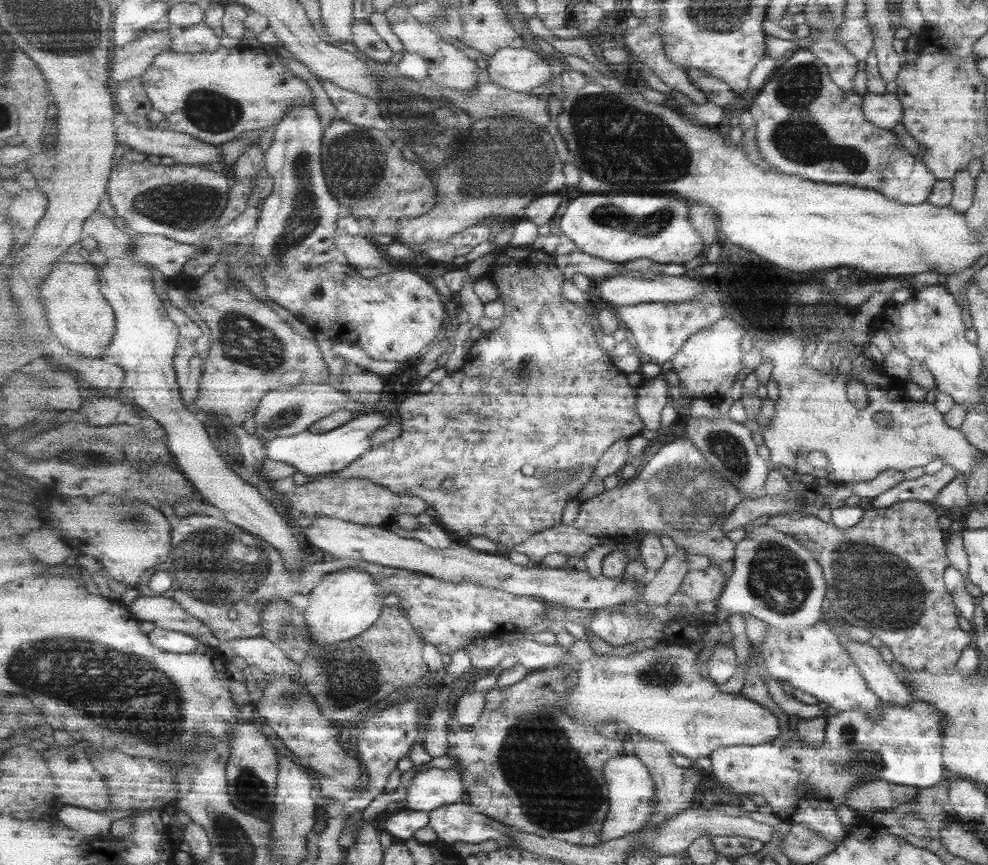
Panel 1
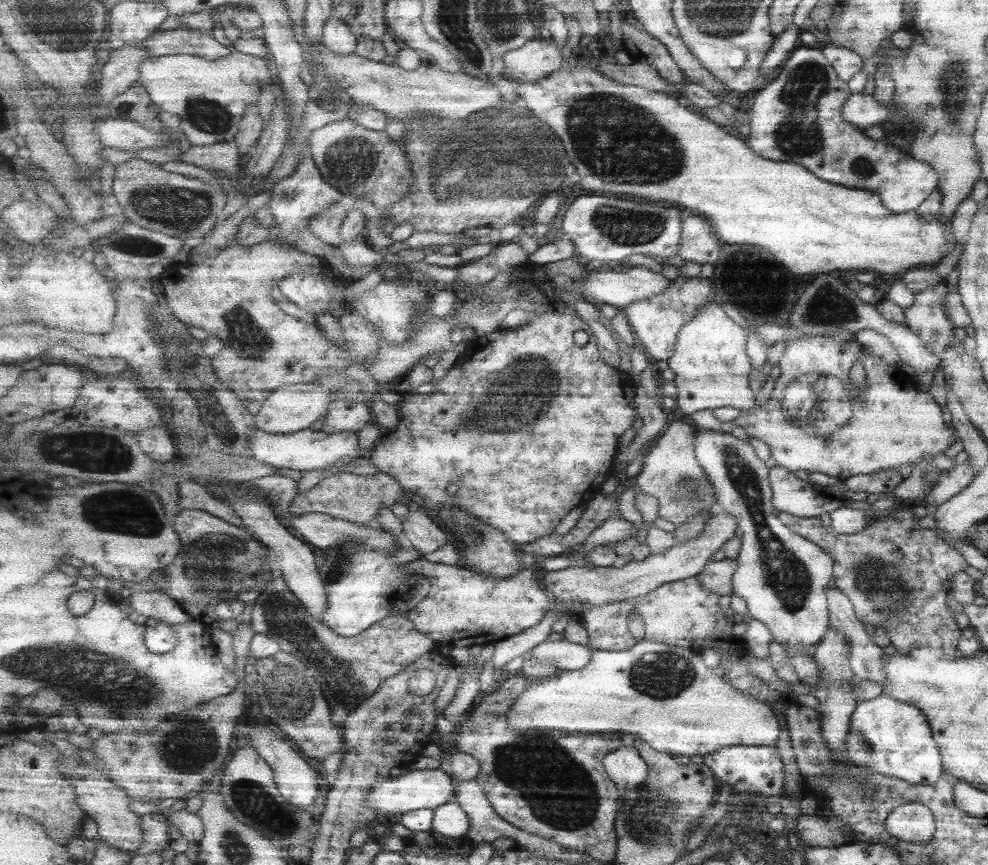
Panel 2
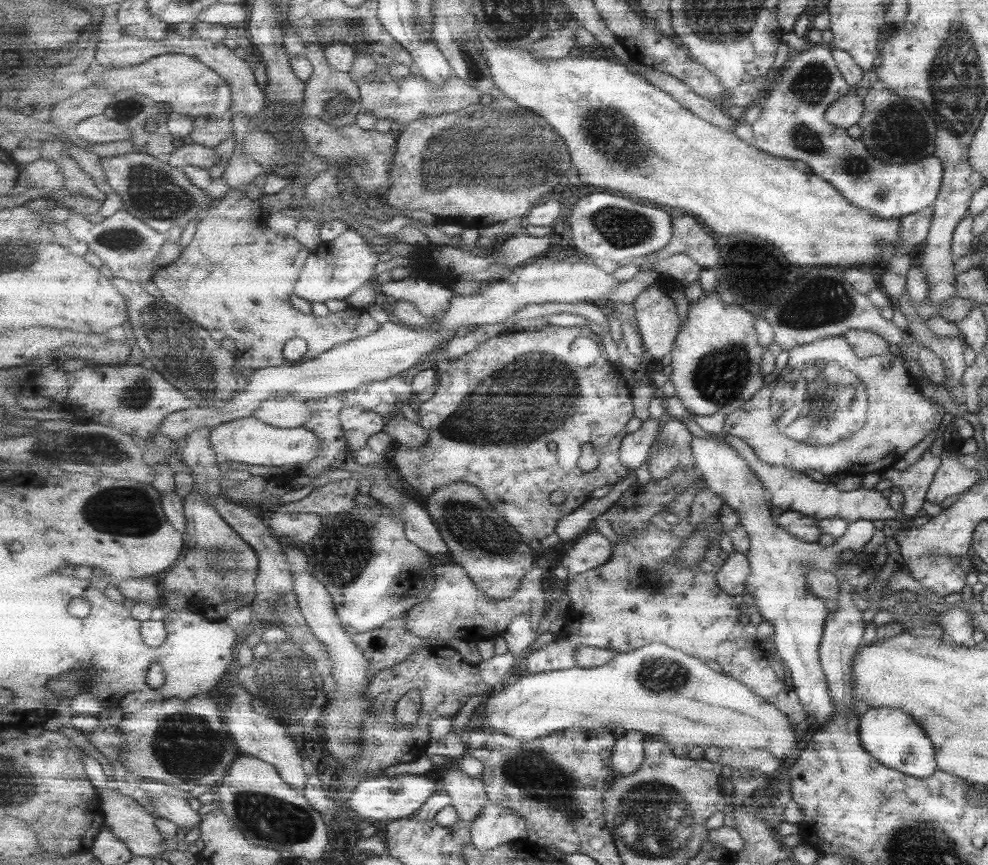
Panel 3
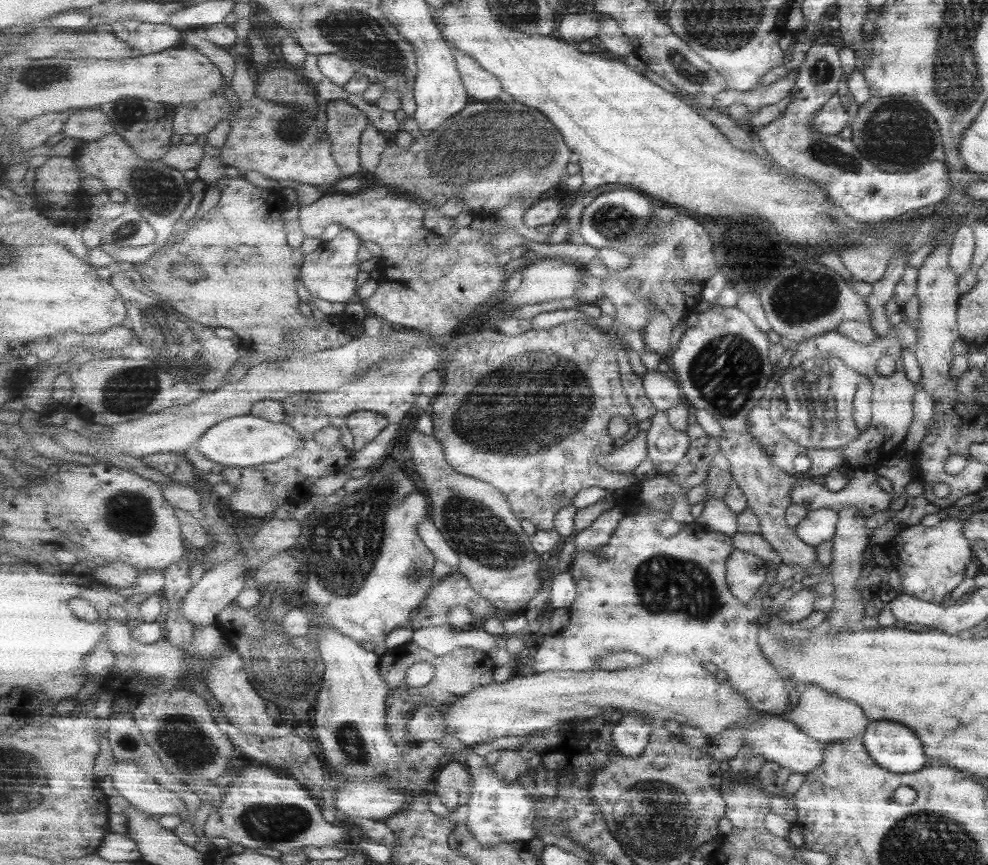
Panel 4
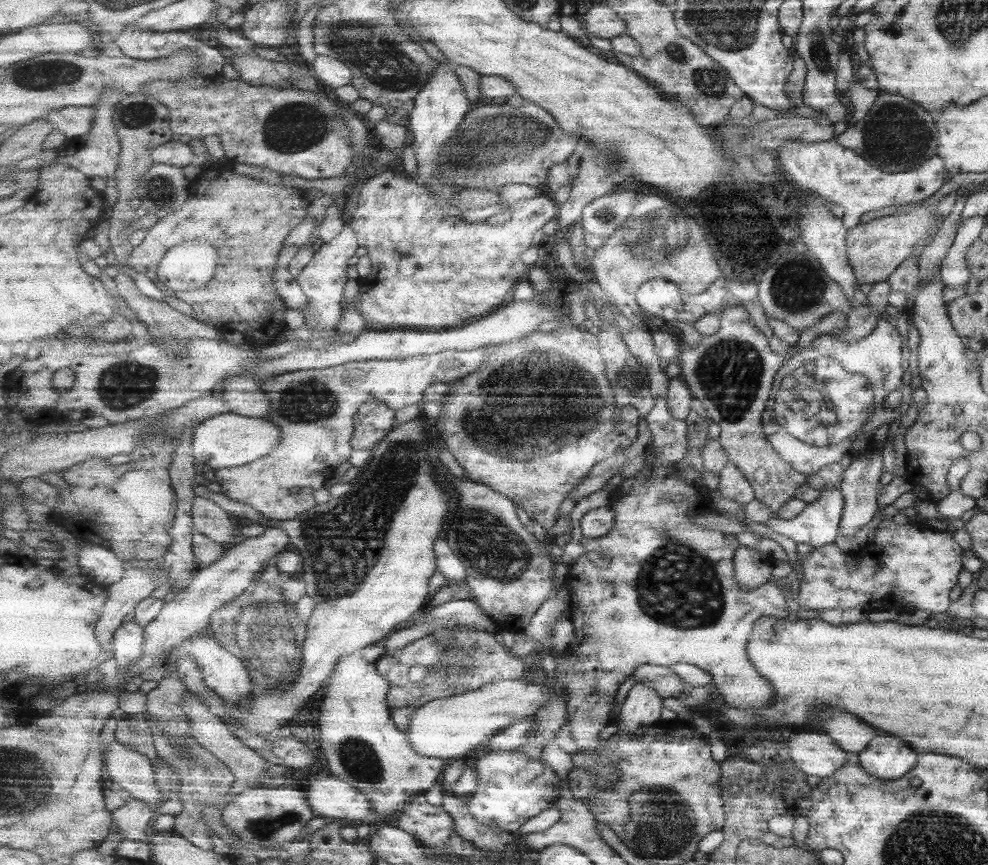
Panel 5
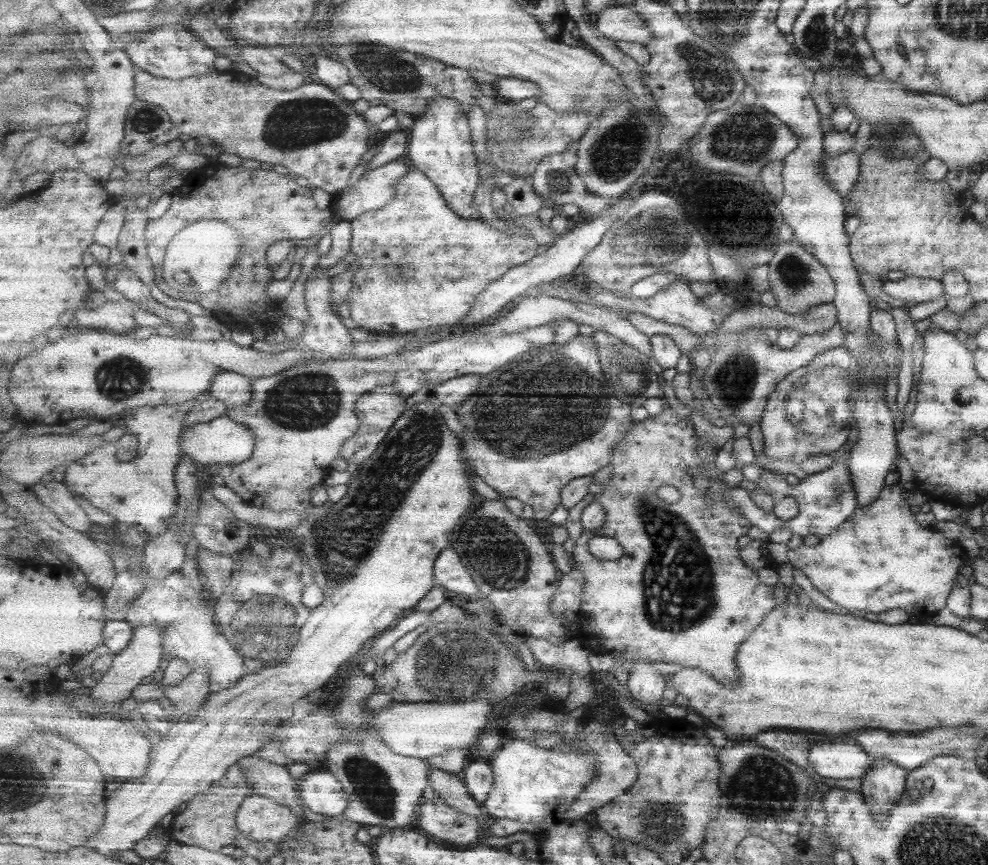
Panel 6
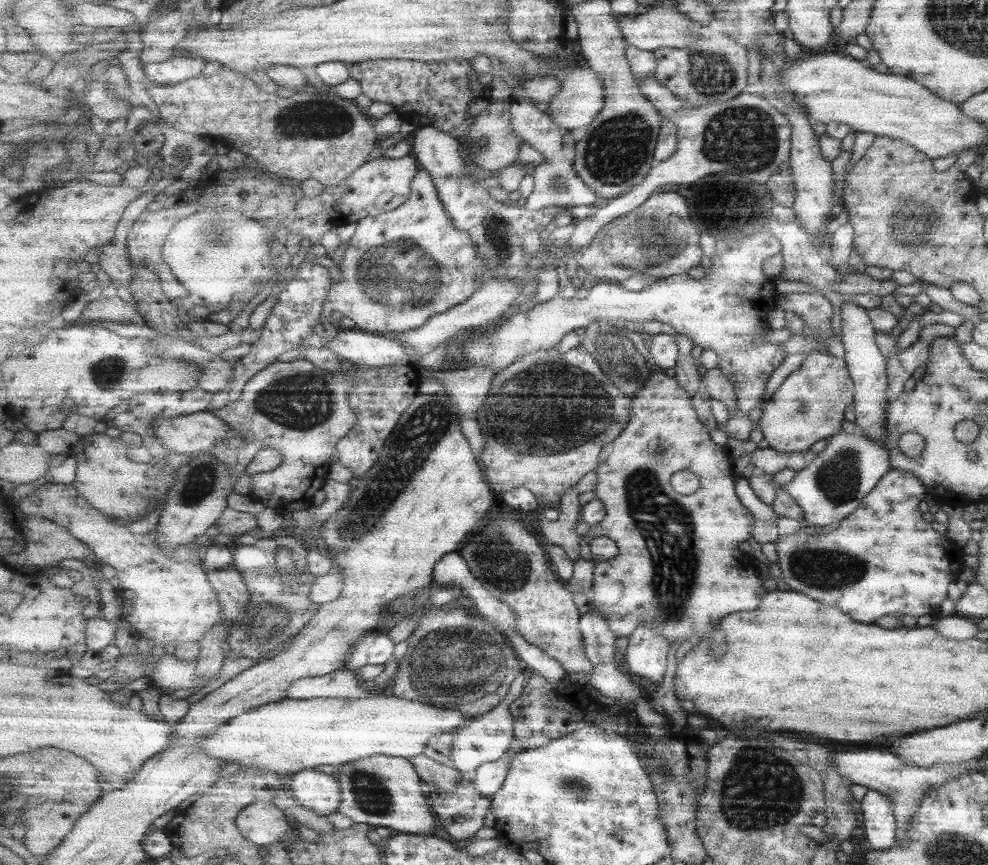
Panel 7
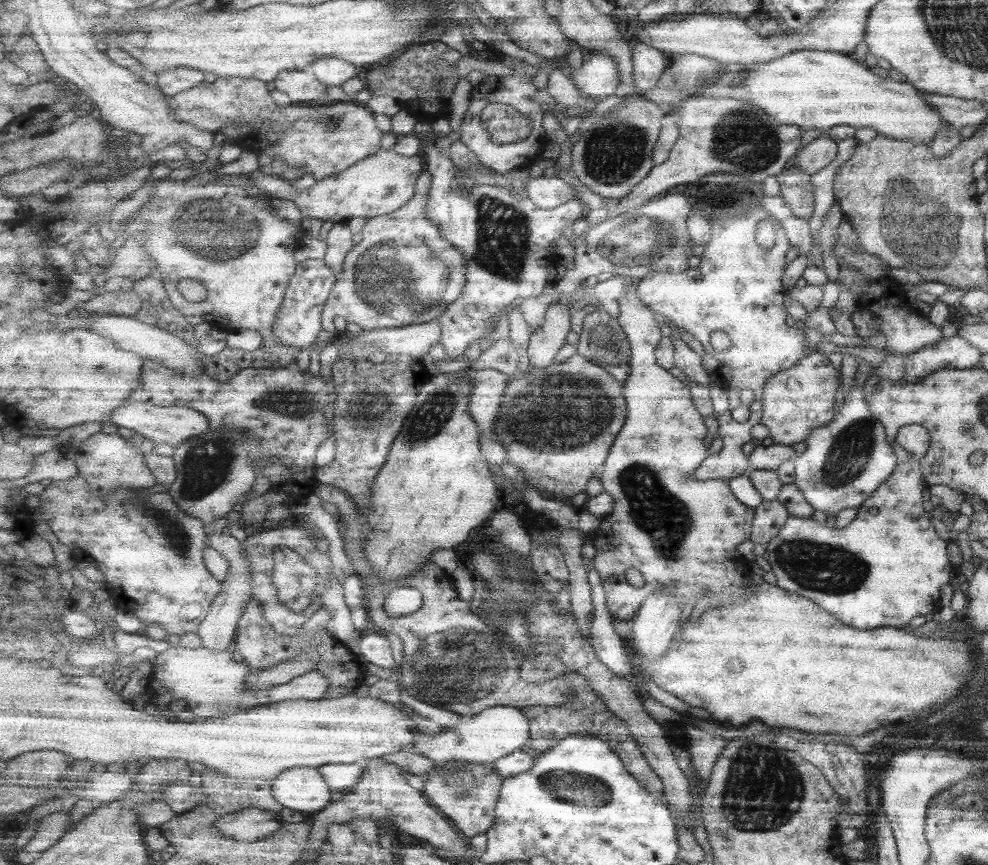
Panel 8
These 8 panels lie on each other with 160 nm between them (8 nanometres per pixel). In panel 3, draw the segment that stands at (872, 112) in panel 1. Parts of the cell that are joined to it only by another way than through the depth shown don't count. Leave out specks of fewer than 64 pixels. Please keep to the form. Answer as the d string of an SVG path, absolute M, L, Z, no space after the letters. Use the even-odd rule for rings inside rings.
M859 91L856 95L846 95L834 102L827 111L827 120L840 129L851 128L859 124L864 115L863 93Z

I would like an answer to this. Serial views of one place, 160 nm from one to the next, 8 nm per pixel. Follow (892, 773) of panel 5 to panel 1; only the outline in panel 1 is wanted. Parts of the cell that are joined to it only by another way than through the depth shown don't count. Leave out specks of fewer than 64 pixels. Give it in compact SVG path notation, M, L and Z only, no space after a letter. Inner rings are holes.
M912 699L905 706L882 702L879 717L869 717L861 711L830 712L825 740L816 747L806 745L800 739L797 728L800 721L797 717L788 716L787 733L765 744L718 748L709 758L713 768L711 774L715 776L717 785L727 784L725 788L719 786L719 790L727 790L727 794L741 794L743 797L760 794L782 822L804 824L829 842L841 842L848 832L841 823L838 808L847 805L848 796L860 784L884 780L889 784L922 789L935 786L942 778L943 714L921 699Z

